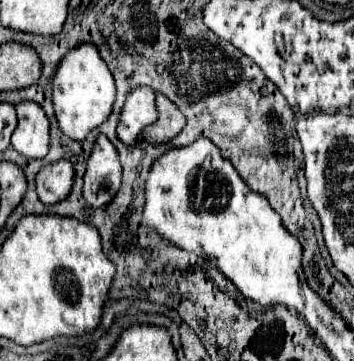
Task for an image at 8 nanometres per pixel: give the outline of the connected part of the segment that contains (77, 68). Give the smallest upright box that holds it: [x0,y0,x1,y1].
[53,44,115,140]

